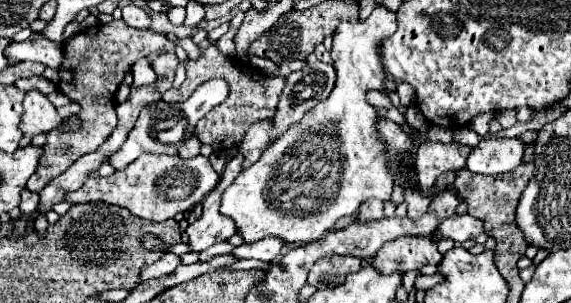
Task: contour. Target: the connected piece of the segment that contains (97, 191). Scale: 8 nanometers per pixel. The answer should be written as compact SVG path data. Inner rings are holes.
M141 155L137 157L127 169L115 171L109 177L95 177L87 179L85 185L79 191L73 191L67 195L69 203L95 203L103 201L109 205L119 205L129 209L133 215L147 219L147 221L165 221L175 217L177 213L191 211L197 203L205 199L205 195L215 187L215 171L207 157L193 157L193 159L181 159L179 155ZM191 185L191 205L187 205L187 199L171 199L167 195L173 187L187 187Z

